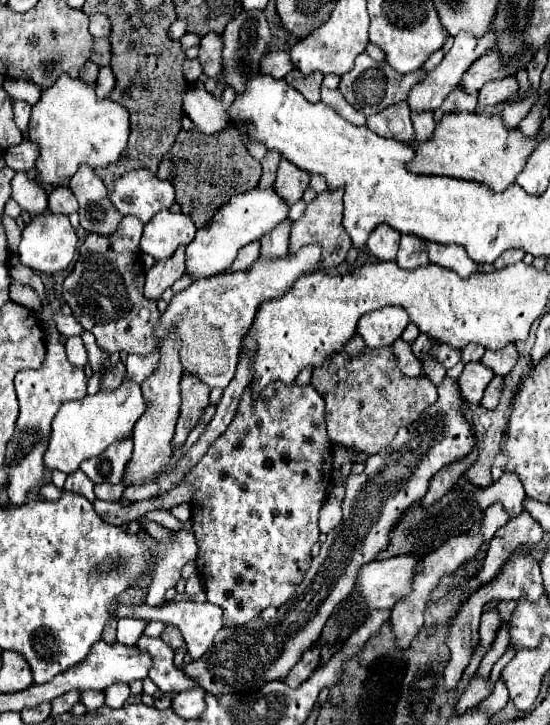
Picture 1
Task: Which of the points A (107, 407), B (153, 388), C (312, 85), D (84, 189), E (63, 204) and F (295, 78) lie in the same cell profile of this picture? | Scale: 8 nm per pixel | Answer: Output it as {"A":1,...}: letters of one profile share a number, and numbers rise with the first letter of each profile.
{"A":1,"B":2,"C":3,"D":4,"E":5,"F":3}

